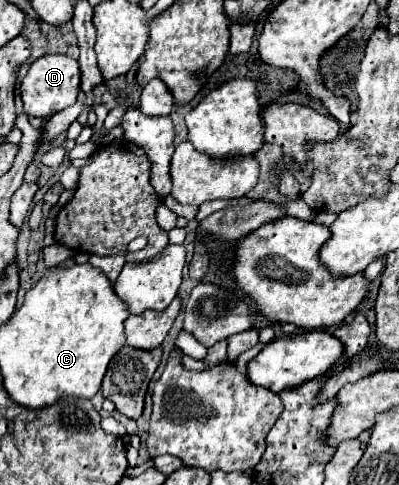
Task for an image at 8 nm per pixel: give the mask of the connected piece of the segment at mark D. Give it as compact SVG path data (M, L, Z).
M42 55L30 65L28 75L20 83L20 97L24 101L24 111L30 117L42 117L54 115L70 105L76 103L80 91L80 67L78 61L68 55Z

